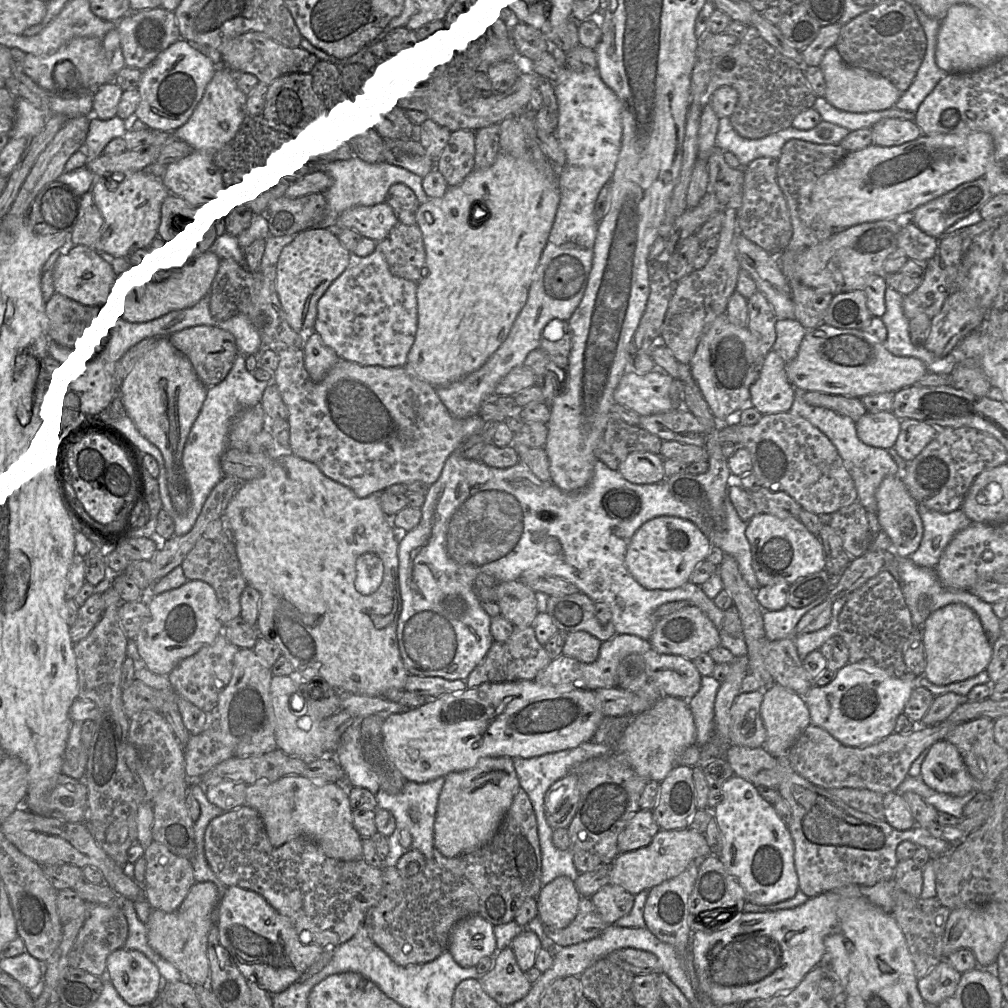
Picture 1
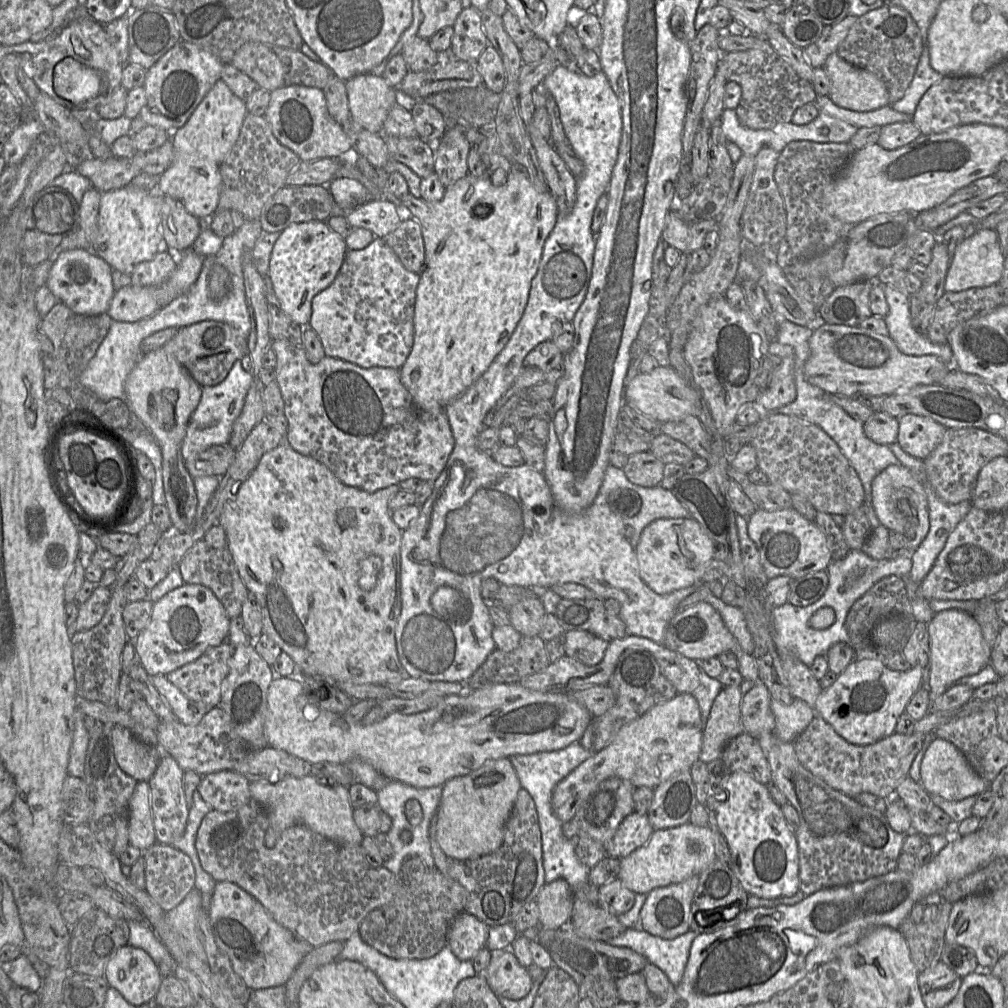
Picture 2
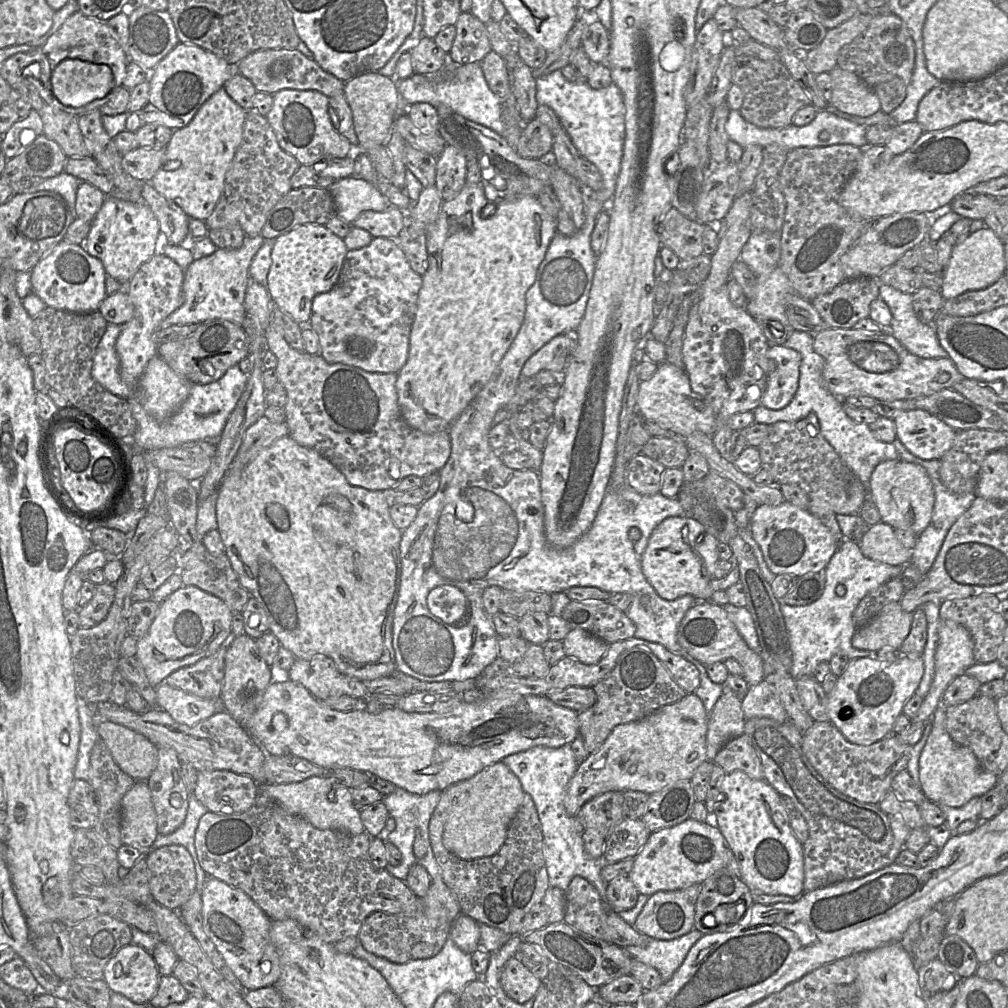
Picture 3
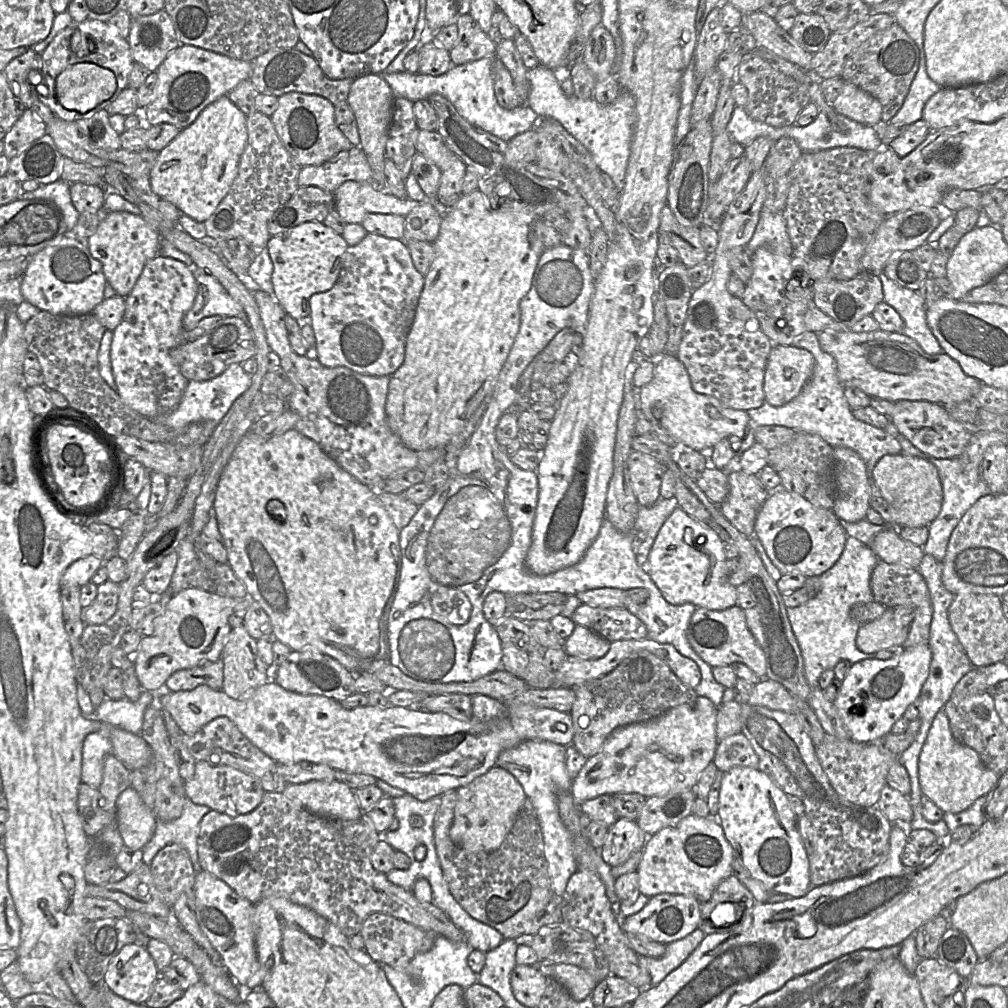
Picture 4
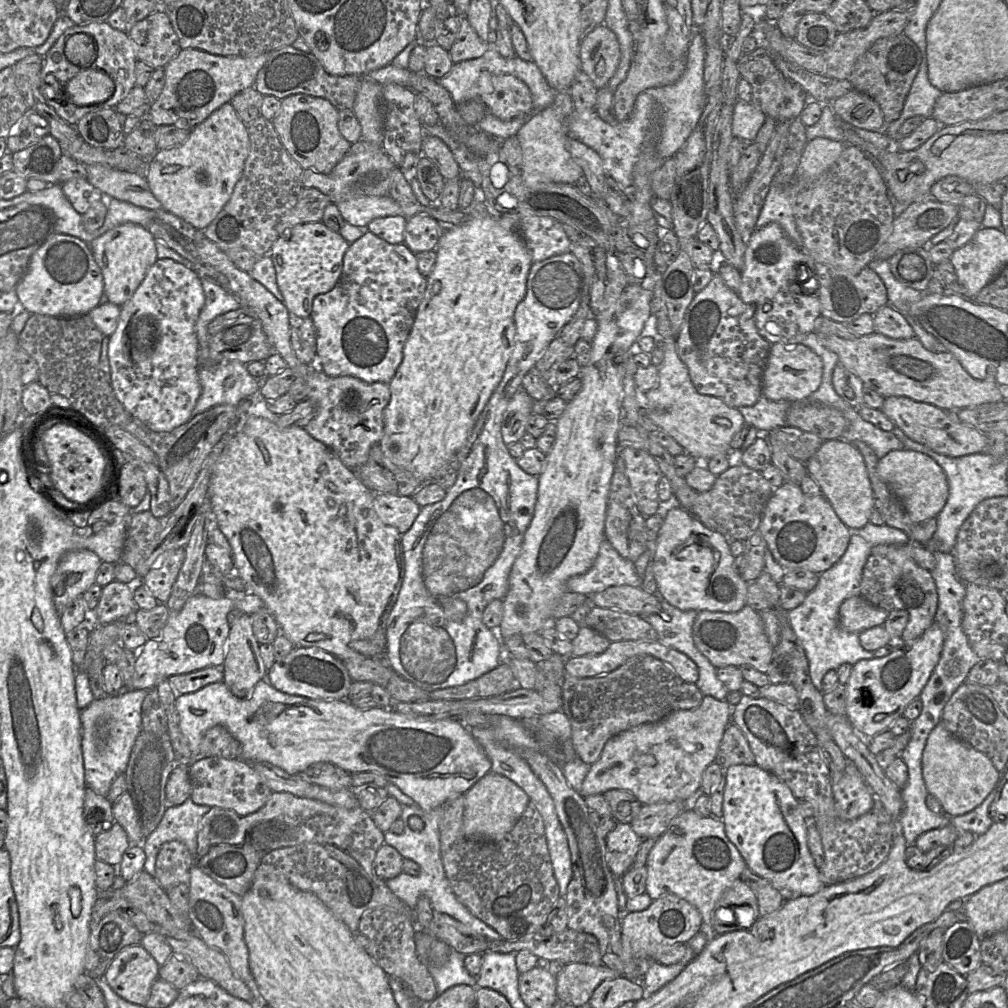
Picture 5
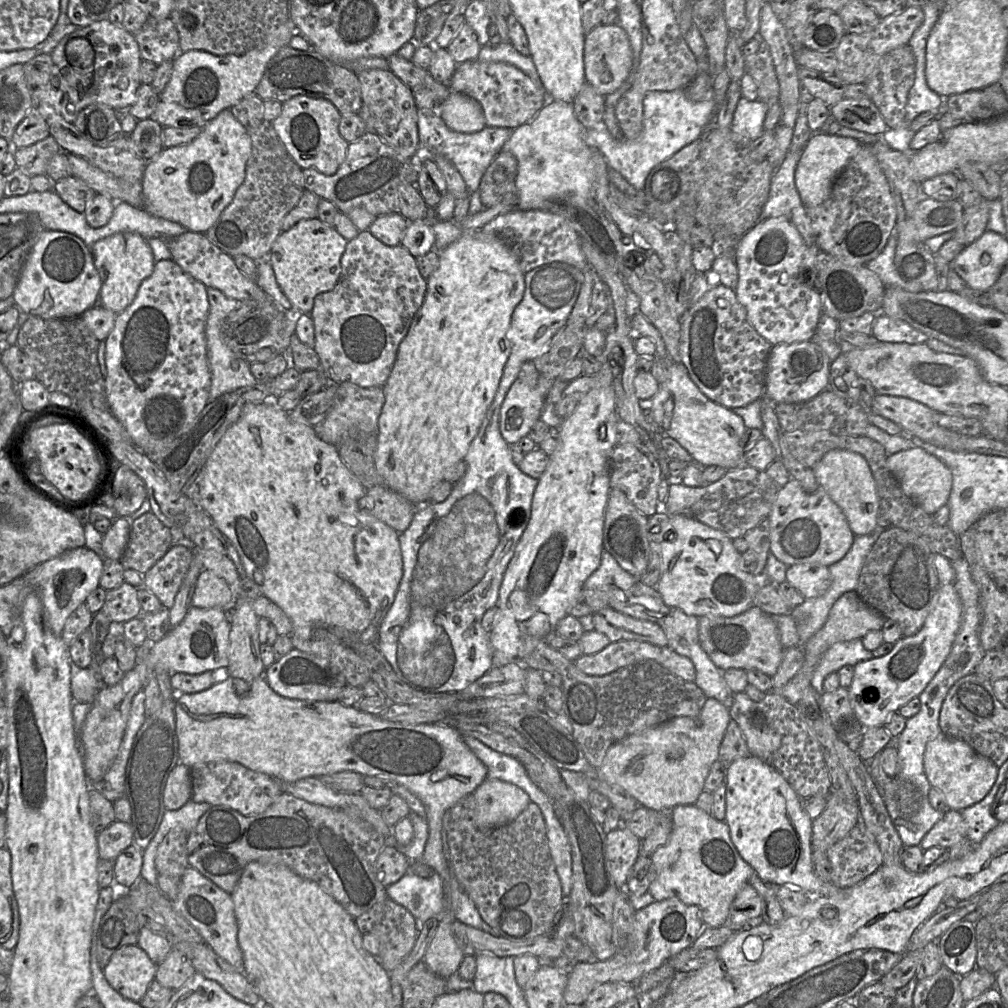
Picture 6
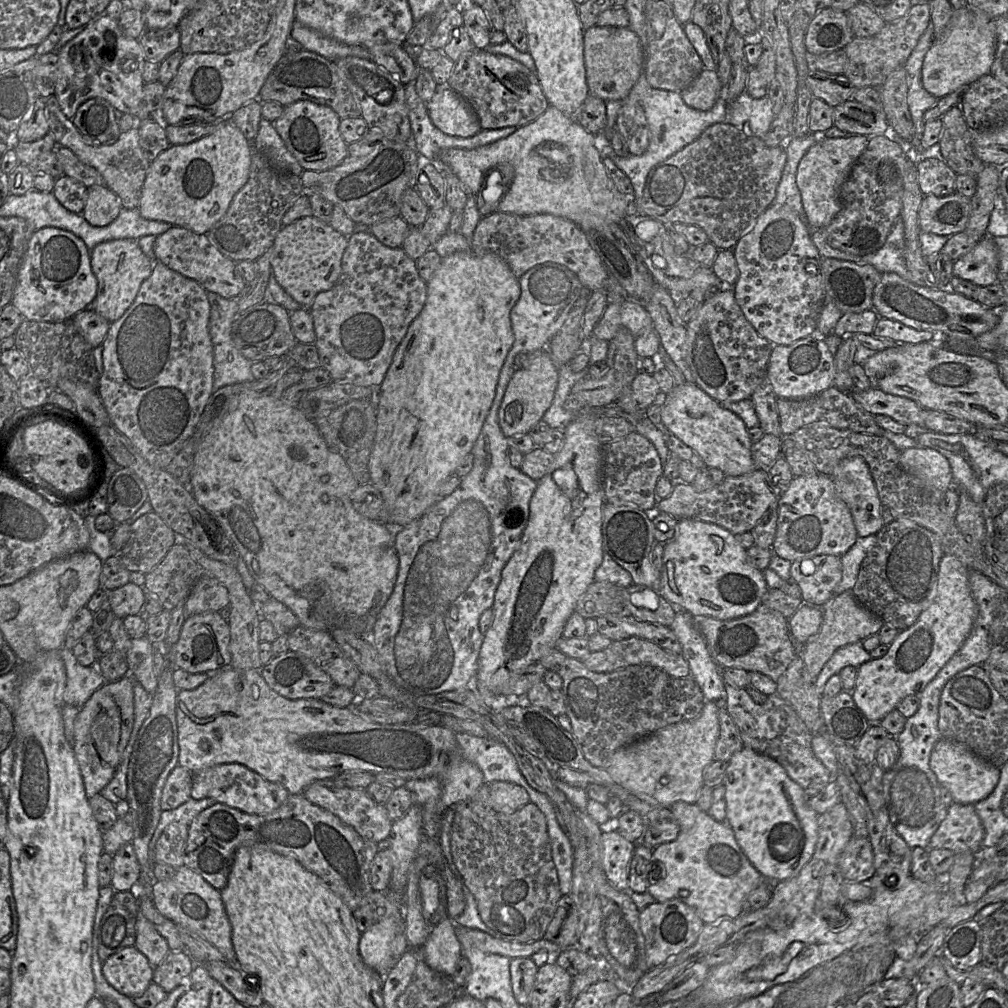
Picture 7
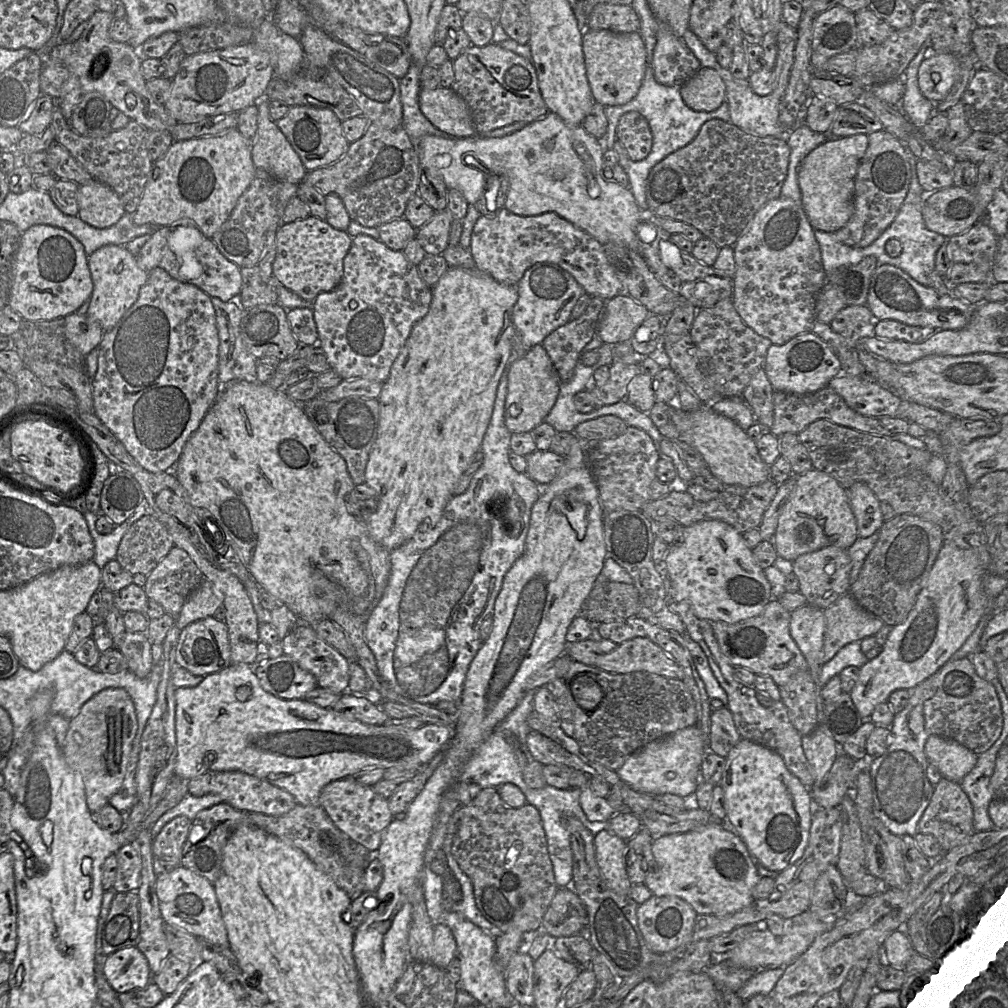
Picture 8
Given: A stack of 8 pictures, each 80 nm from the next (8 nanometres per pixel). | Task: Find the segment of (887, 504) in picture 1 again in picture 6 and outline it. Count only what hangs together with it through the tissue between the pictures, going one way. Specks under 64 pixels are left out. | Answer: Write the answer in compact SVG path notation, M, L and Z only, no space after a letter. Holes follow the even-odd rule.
M913 447L888 456L887 467L903 493L926 513L934 515L942 506L947 505L952 490L952 473L934 455L920 447Z

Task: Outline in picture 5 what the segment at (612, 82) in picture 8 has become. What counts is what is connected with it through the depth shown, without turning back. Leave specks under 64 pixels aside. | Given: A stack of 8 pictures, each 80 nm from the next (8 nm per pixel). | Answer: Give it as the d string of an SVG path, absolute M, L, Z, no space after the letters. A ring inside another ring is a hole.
M605 24L592 30L580 45L581 70L593 81L597 89L608 86L621 58L615 33Z

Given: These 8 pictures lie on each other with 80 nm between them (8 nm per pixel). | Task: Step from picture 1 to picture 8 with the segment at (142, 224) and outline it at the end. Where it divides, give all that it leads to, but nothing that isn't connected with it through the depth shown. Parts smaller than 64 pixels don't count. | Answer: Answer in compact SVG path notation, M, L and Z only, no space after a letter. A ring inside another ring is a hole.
M105 245L97 249L89 255L88 266L93 281L93 292L86 315L98 322L104 331L108 331L136 302L149 272L138 266L136 256L123 245Z

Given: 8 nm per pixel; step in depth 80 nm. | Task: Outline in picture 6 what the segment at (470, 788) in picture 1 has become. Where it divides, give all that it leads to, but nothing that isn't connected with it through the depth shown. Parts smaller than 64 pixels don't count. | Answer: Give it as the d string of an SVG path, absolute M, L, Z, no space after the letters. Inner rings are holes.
M486 778L472 794L476 803L474 822L480 828L506 825L530 803L523 789L499 779Z

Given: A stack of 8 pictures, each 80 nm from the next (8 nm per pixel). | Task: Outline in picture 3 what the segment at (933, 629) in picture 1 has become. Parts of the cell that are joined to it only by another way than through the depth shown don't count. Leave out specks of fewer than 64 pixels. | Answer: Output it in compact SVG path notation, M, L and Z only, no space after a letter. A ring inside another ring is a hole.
M942 620L938 632L938 643L935 655L935 675L930 689L918 710L917 715L910 719L911 723L928 721L937 708L942 705L942 697L948 686L967 669L976 663L973 654L973 640L969 631L962 625L951 621Z

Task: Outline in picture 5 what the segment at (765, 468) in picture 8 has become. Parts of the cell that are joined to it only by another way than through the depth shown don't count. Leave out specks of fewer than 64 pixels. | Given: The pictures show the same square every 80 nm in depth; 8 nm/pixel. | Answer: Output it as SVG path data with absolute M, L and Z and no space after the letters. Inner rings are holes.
M665 304L655 315L651 313L650 330L654 331L654 335L660 336L664 343L664 360L658 367L658 387L645 393L650 418L698 461L707 461L717 454L729 454L732 438L746 424L743 415L737 408L727 406L719 398L696 391L687 366L678 356L677 336L672 332Z

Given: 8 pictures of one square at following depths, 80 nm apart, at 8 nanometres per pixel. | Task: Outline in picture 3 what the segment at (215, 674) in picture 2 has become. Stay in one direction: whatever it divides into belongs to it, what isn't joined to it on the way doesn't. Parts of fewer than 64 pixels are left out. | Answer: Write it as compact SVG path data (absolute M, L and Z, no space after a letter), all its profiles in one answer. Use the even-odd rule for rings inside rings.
M222 645L214 654L172 672L165 682L201 698L218 699L225 675L226 650L227 645Z

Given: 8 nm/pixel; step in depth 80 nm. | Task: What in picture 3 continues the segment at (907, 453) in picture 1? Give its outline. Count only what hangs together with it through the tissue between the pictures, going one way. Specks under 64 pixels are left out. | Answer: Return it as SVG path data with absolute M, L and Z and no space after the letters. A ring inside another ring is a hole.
M920 409L901 412L893 421L897 438L911 454L923 460L939 460L951 448L957 433L942 420Z

